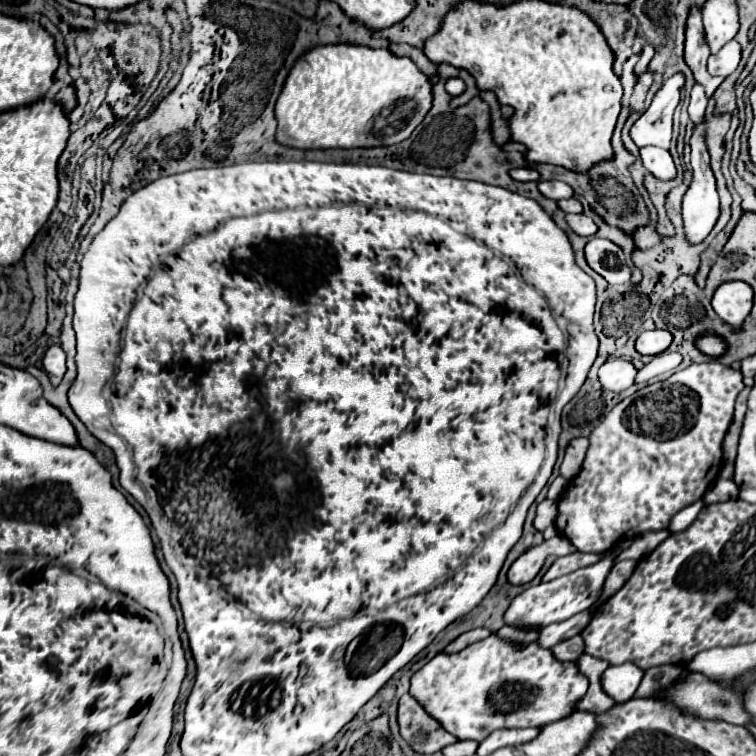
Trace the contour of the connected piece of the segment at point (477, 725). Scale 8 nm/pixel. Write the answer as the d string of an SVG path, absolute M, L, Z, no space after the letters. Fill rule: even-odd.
M490 635L482 641L468 645L460 653L454 653L454 655L438 653L420 671L412 675L410 695L416 697L424 705L424 709L458 739L482 741L496 729L540 727L540 725L558 721L574 711L576 701L584 697L586 689L588 689L588 679L578 671L576 663L562 663L554 659L552 651L542 649L536 641L522 647L522 645L504 641L496 635Z

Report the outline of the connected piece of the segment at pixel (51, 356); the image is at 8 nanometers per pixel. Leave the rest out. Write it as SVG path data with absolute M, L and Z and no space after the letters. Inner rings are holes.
M60 345L48 347L48 351L44 353L42 363L44 363L44 369L46 369L50 375L64 377L64 373L66 373L66 353L60 349Z

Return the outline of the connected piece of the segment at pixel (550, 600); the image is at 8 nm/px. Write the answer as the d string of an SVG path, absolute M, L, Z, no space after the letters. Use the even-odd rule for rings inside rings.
M602 559L586 569L580 569L580 571L566 575L566 577L536 585L534 593L522 593L522 605L516 605L516 611L504 613L504 623L510 627L518 627L518 629L544 629L552 623L566 621L572 615L590 609L598 601L604 579L608 577L612 565L614 565L612 559Z

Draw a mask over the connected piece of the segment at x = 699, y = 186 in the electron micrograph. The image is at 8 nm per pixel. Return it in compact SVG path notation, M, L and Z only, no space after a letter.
M704 117L700 123L694 125L692 129L692 137L690 137L690 147L692 147L692 169L694 169L694 177L692 183L684 195L682 201L682 217L684 217L684 227L686 227L686 237L690 243L700 243L714 227L716 219L718 219L718 209L720 209L720 201L718 201L718 191L716 191L716 179L714 173L710 169L710 153L706 147L706 131L708 131L708 119Z

